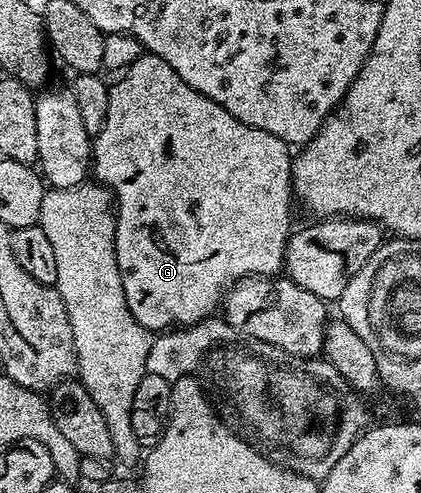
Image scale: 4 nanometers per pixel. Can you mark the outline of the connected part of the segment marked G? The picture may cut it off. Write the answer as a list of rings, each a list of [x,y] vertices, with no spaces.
[[[143,53],[128,70],[122,71],[120,78],[123,78],[120,82],[110,83],[109,116],[105,116],[101,132],[94,135],[91,156],[94,177],[113,192],[114,201],[117,203],[115,255],[125,300],[137,324],[141,324],[149,331],[166,332],[172,327],[192,326],[203,318],[212,317],[220,309],[225,291],[240,278],[275,276],[284,269],[285,248],[293,233],[293,225],[291,226],[293,150],[277,136],[261,132],[261,128],[245,125],[229,112],[225,112],[225,108],[221,108],[221,104],[217,104],[209,96],[189,88],[189,84],[185,84],[185,80],[181,80],[181,76],[177,76],[177,72],[173,72],[173,68],[169,68],[169,64],[161,60],[161,56]]]

